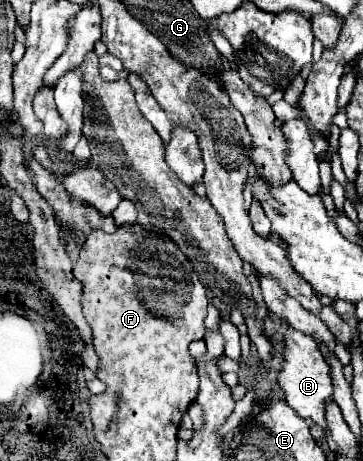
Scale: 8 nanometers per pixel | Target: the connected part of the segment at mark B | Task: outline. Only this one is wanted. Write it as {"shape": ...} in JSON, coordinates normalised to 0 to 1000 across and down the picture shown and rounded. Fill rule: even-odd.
{"shape":[[[793,711],[788,720],[788,764],[782,764],[782,790],[777,807],[766,816],[766,833],[788,855],[788,872],[799,885],[821,894],[821,902],[860,911],[887,933],[898,933],[898,872],[920,868],[920,829],[909,794],[898,790],[898,777],[876,759],[876,746],[860,729],[832,725],[810,711]]]}

